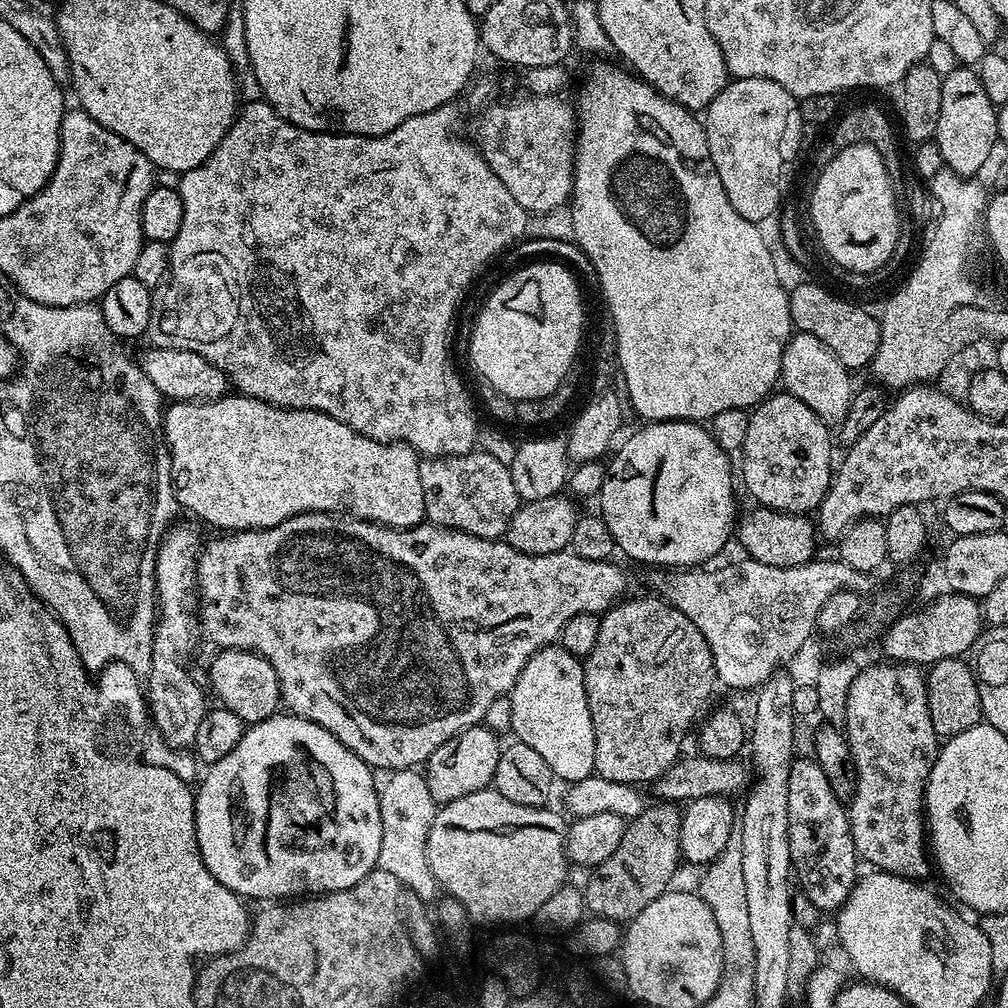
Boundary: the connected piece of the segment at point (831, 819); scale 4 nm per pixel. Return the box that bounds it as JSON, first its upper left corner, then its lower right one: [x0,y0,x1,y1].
[787,756,858,912]

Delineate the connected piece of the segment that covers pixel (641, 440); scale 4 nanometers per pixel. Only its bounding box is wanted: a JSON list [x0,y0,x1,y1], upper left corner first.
[598,420,738,570]

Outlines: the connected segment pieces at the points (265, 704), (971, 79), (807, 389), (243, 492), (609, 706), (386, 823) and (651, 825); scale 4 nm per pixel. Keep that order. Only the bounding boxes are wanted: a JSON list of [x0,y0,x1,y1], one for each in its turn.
[[208,648,282,726],[934,66,998,177],[780,331,854,426],[163,394,425,532],[582,594,718,786],[376,768,438,902],[583,802,682,922]]

